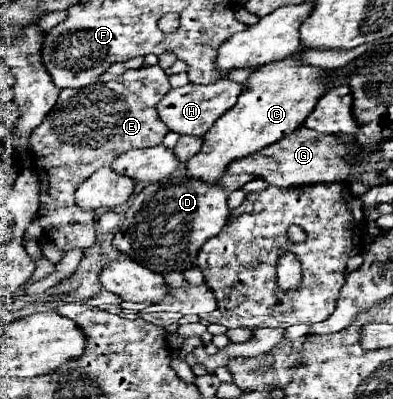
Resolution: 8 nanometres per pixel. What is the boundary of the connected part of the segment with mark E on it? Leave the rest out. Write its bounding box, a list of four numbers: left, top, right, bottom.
[30,67,170,253]

